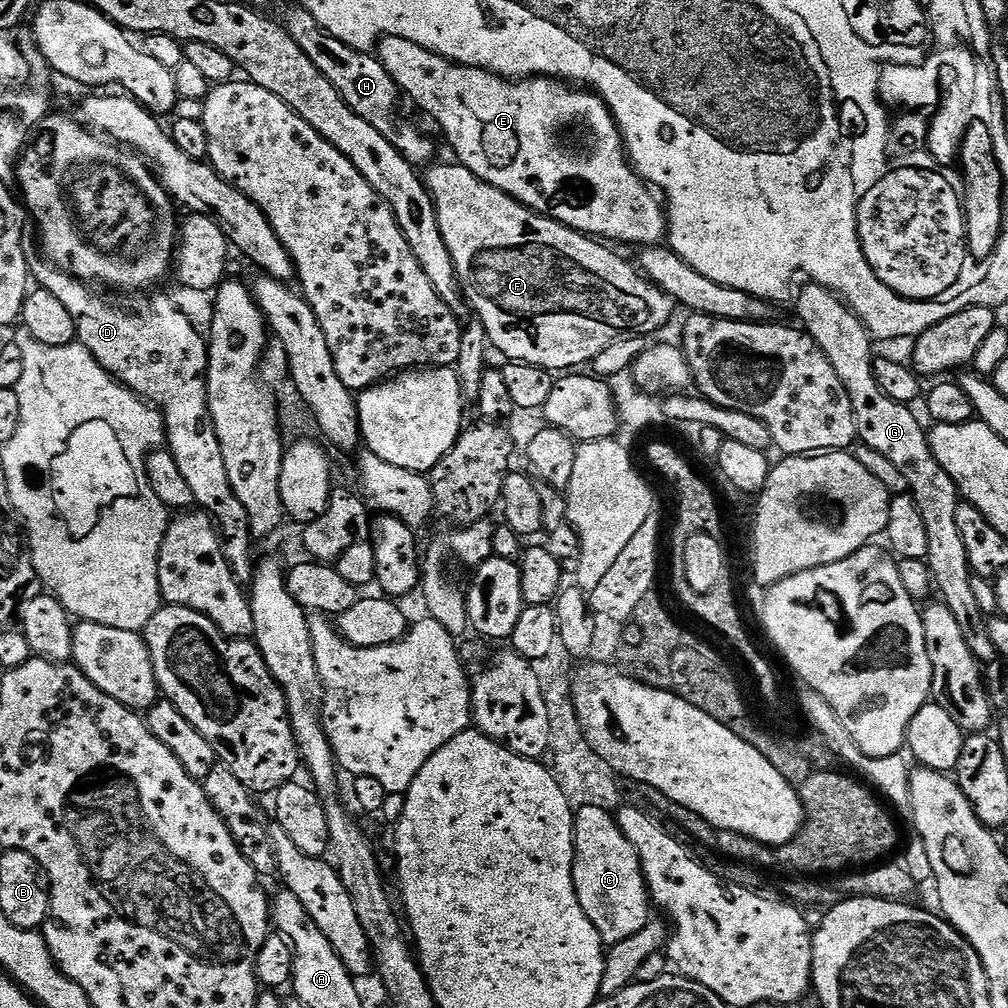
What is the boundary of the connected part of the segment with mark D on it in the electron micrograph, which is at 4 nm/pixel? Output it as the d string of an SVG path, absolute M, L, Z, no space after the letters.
M34 254L28 256L28 270L31 279L35 281L39 287L45 288L50 294L54 294L54 298L58 298L58 302L62 302L62 306L66 306L66 311L70 313L70 318L74 318L76 340L79 344L86 350L90 350L93 358L105 368L109 376L111 376L117 384L123 384L124 387L133 392L135 396L139 396L140 399L152 405L152 407L159 412L160 417L164 419L166 448L167 451L171 452L174 462L178 462L178 472L182 474L182 478L189 484L190 491L193 492L194 498L196 499L196 504L215 520L220 538L224 541L224 556L228 560L228 565L232 568L232 573L235 574L241 585L251 585L254 575L254 559L252 560L252 556L248 551L252 548L254 537L250 530L246 506L242 506L242 502L238 502L238 494L234 494L234 486L230 486L230 474L226 474L226 462L222 458L222 446L218 442L218 434L214 430L214 422L208 409L208 345L202 332L200 336L199 330L192 325L191 318L168 296L144 296L148 294L136 294L133 295L136 296L133 300L111 300L110 297L103 296L103 294L100 293L103 291L97 290L91 283L80 280L76 276L72 276L69 272L62 271L62 269L56 264L53 264L51 260L41 258L39 255L37 256L38 257L34 256Z

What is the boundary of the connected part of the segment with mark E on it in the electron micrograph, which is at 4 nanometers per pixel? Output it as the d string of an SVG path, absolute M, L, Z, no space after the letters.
M386 36L378 45L378 57L384 64L385 70L392 76L401 93L406 94L425 112L428 116L436 119L438 127L444 131L448 144L457 161L469 168L470 171L480 179L482 184L489 184L498 190L502 190L510 198L517 200L519 204L525 204L533 212L542 216L548 216L559 224L564 224L575 232L583 232L584 235L593 238L603 238L605 241L621 240L624 244L636 244L635 246L656 246L666 236L666 208L658 199L657 193L646 183L644 177L639 176L636 169L632 167L628 153L624 147L624 138L620 135L620 127L616 125L616 117L608 109L604 99L596 95L595 91L585 90L580 86L573 86L571 83L549 78L547 76L534 76L531 78L508 79L496 75L494 72L487 72L481 68L471 68L465 64L455 64L452 60L442 58L422 46L418 42L410 42L406 38L397 36Z

